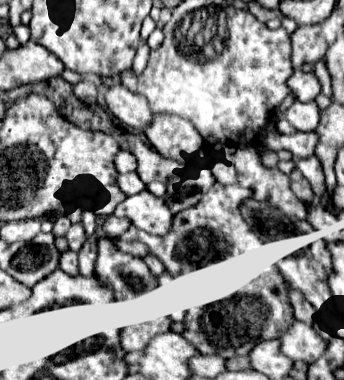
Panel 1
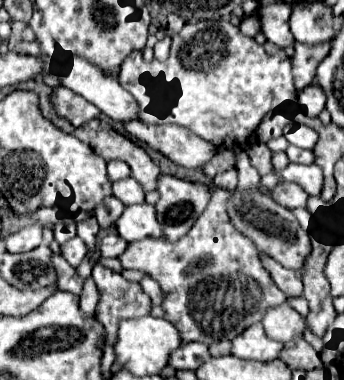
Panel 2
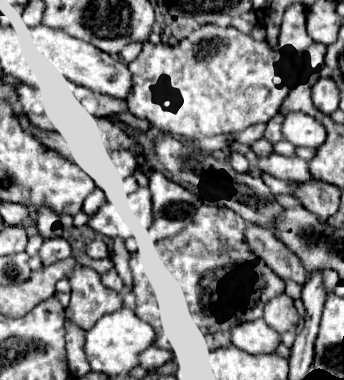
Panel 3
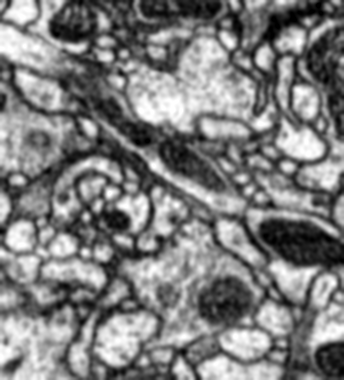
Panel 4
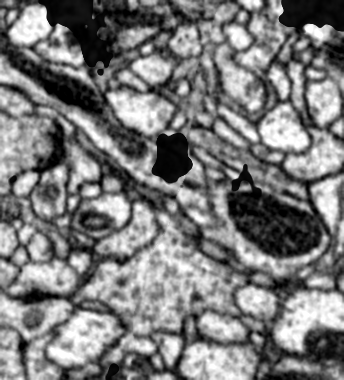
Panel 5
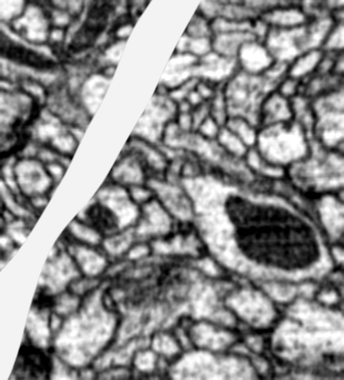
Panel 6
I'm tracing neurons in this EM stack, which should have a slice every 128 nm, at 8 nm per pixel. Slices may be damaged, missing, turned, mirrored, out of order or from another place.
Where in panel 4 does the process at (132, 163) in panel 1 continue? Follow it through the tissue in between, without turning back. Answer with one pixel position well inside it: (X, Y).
(66, 204)

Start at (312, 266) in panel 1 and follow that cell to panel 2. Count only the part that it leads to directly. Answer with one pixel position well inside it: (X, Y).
(272, 228)

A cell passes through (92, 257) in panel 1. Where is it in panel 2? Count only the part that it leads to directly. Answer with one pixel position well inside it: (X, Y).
(88, 299)

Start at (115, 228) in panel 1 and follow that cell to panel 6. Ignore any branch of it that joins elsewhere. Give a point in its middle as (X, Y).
(92, 262)

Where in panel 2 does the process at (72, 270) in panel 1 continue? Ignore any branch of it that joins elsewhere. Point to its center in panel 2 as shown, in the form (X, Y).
(68, 281)

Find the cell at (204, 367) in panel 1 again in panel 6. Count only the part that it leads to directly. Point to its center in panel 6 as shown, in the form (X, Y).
(146, 362)

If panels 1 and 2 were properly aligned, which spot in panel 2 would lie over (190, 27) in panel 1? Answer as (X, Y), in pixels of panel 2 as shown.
(196, 42)

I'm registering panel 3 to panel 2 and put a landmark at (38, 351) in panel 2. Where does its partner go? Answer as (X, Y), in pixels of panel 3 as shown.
(26, 357)

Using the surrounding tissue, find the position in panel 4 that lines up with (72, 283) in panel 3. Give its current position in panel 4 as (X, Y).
(92, 282)

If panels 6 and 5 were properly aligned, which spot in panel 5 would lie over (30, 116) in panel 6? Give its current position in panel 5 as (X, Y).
(52, 137)

